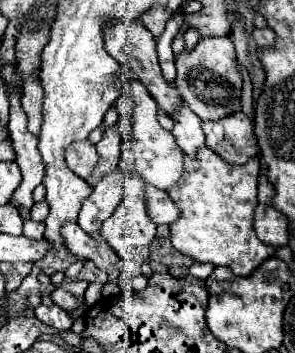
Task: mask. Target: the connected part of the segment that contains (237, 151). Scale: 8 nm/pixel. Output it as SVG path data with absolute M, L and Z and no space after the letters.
M245 113L227 115L217 121L203 121L207 147L227 163L247 163L257 155L253 123Z

